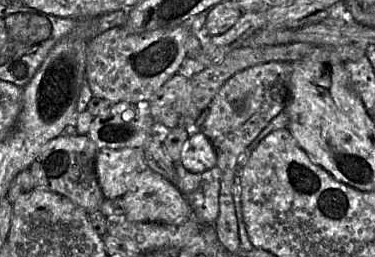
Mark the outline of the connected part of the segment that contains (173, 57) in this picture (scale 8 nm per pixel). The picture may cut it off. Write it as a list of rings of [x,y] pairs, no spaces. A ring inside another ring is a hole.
[[[189,25],[143,34],[132,34],[124,26],[116,26],[94,37],[86,50],[86,80],[93,96],[112,104],[147,102],[179,71],[186,59],[185,42],[189,34]]]

